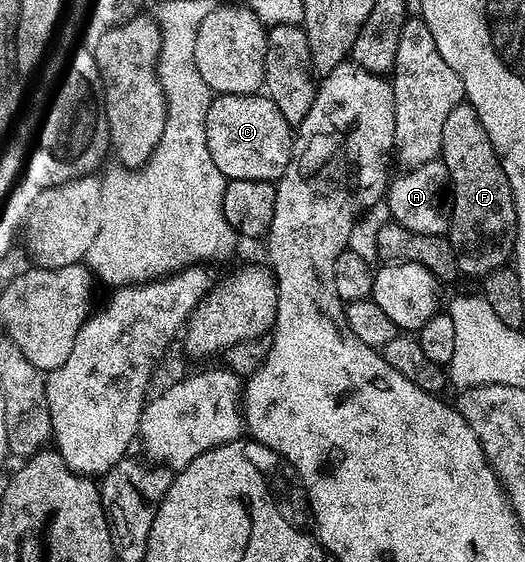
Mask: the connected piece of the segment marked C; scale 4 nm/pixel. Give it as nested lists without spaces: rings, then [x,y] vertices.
[[[220,94],[208,110],[207,146],[227,180],[276,182],[295,157],[293,126],[266,94]]]

